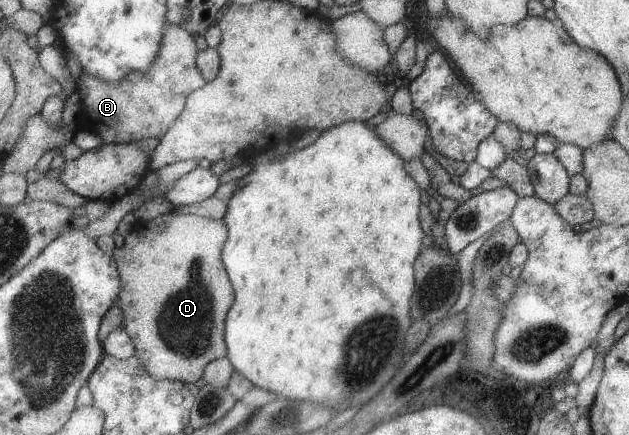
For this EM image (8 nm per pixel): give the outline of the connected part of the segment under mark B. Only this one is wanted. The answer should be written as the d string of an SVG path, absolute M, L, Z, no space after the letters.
M168 24L161 52L151 68L144 73L129 73L122 85L116 82L107 84L82 71L77 91L80 110L74 119L77 131L96 132L106 144L162 139L185 111L190 95L208 83L197 64L196 36L185 27Z

